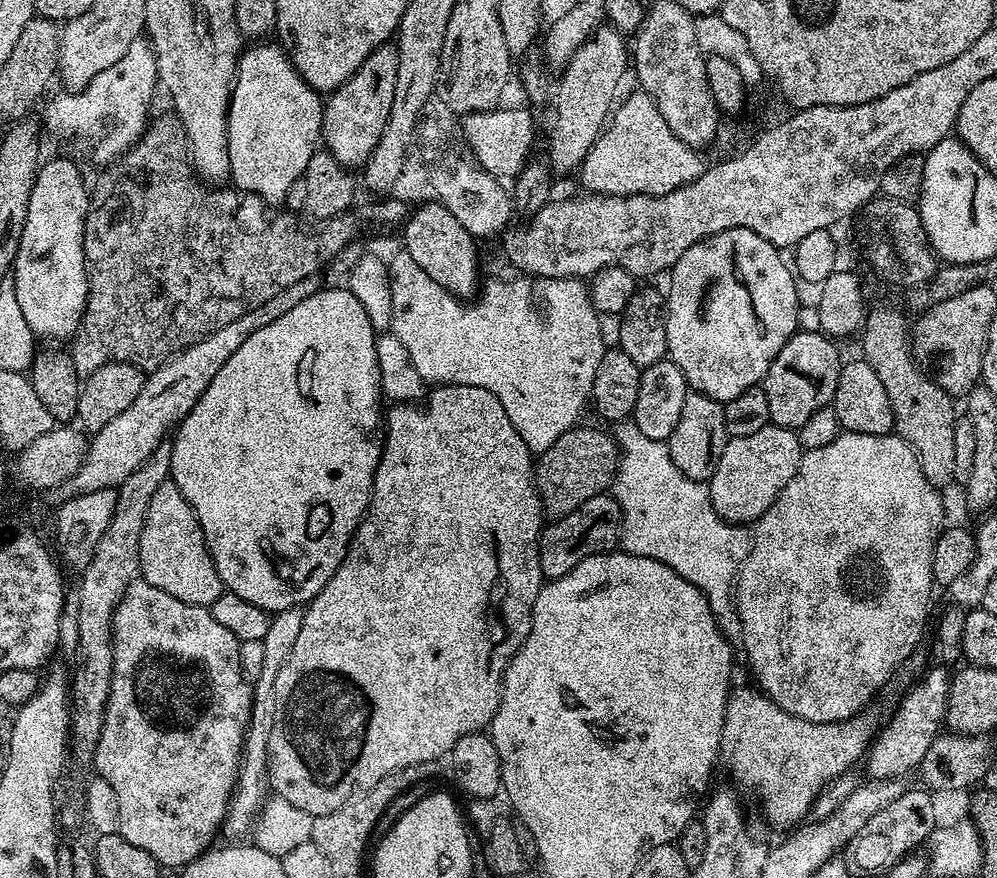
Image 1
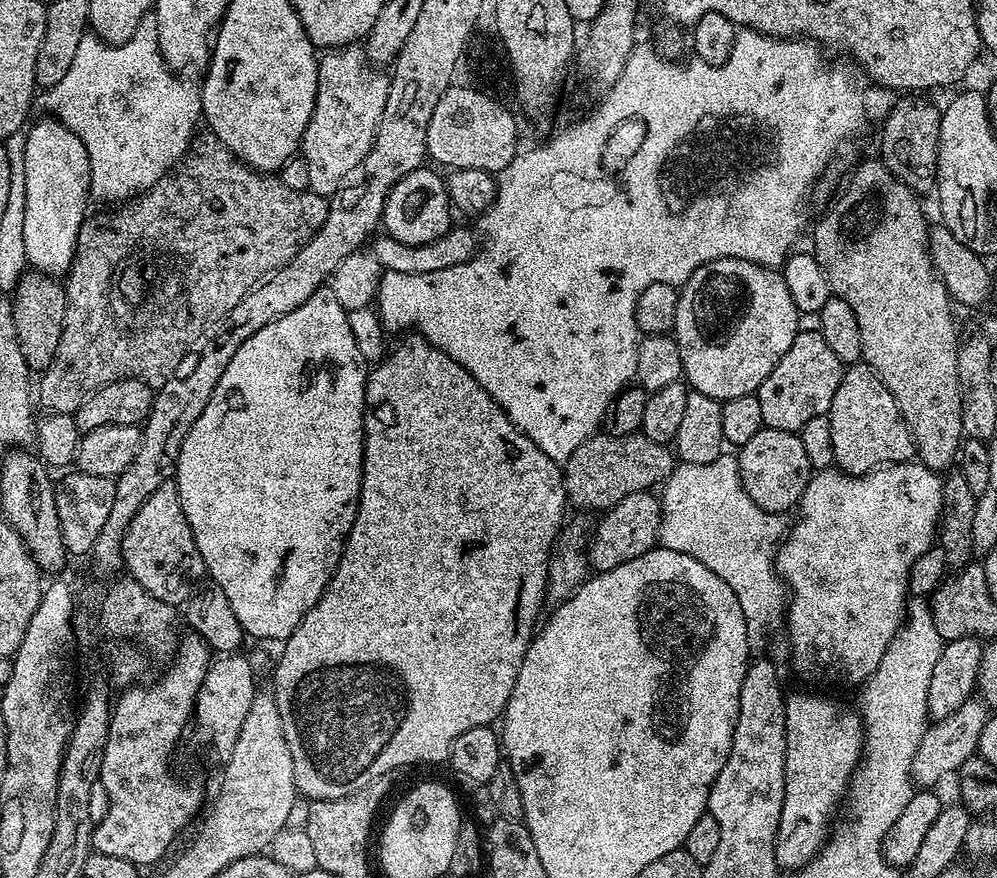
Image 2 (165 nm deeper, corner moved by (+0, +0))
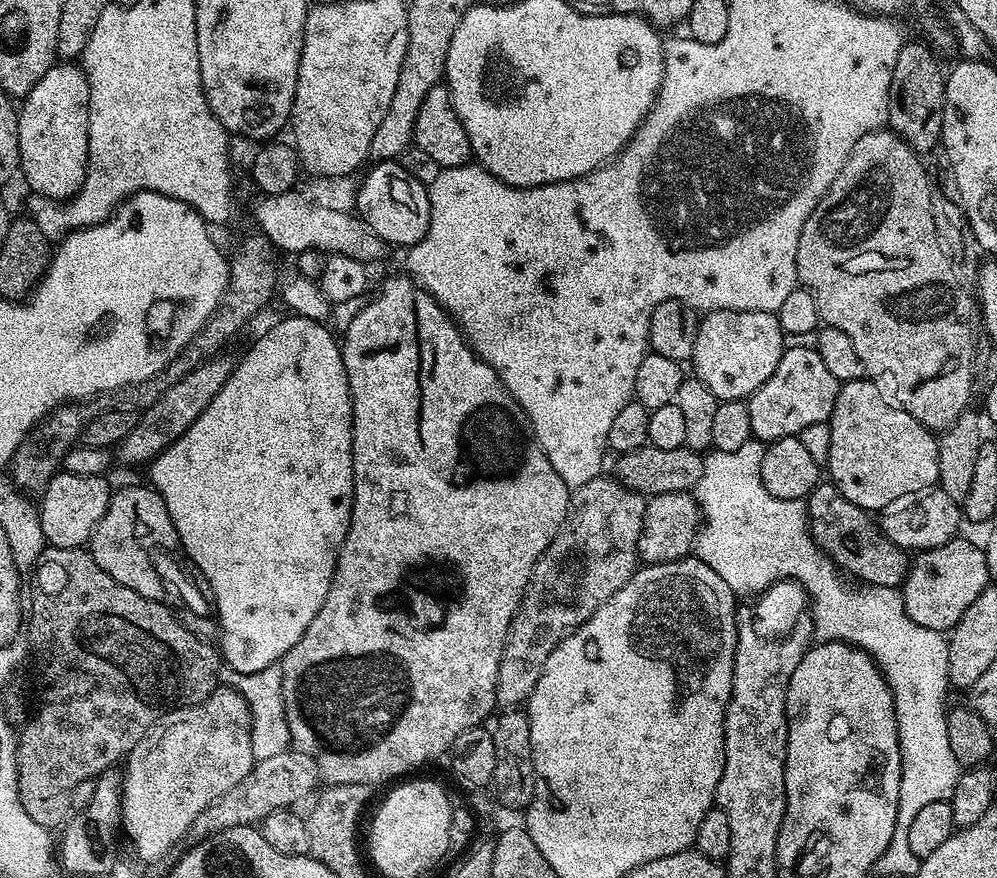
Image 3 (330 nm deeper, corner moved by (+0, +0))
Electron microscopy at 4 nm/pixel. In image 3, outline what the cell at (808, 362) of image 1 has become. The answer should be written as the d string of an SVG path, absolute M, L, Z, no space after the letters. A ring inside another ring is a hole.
M785 347L778 366L774 366L774 374L770 374L770 378L766 378L766 382L762 382L762 386L758 386L756 393L746 401L753 437L761 442L771 442L787 436L799 436L806 426L827 424L832 418L840 386L841 381L826 370L815 347Z

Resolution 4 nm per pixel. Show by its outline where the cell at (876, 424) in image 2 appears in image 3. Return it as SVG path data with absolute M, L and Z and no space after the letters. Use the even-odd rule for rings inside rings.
M846 380L834 402L830 426L830 454L826 472L831 483L859 508L887 509L904 496L938 484L937 433L922 426L906 410L890 406L871 380Z

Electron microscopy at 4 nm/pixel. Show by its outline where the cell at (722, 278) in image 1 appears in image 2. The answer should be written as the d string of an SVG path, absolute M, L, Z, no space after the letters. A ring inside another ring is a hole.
M711 260L690 274L679 294L674 339L682 358L682 376L687 387L721 402L759 392L770 370L774 370L782 354L790 350L790 342L794 342L801 327L802 313L794 306L783 275L775 268L762 267L749 260Z

